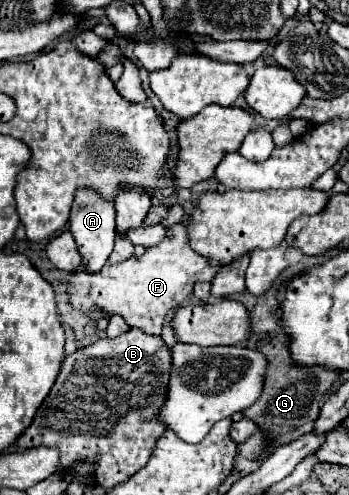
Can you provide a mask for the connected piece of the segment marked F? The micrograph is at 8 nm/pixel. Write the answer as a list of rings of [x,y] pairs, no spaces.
[[[173,224],[167,228],[165,238],[147,248],[141,256],[131,256],[125,262],[111,264],[107,262],[99,272],[89,274],[85,262],[81,262],[73,274],[65,278],[69,304],[81,312],[101,310],[107,316],[121,316],[129,326],[143,330],[145,334],[159,336],[163,330],[165,314],[181,306],[185,298],[191,296],[195,282],[211,282],[219,272],[219,266],[209,266],[207,258],[187,246],[185,224]]]

